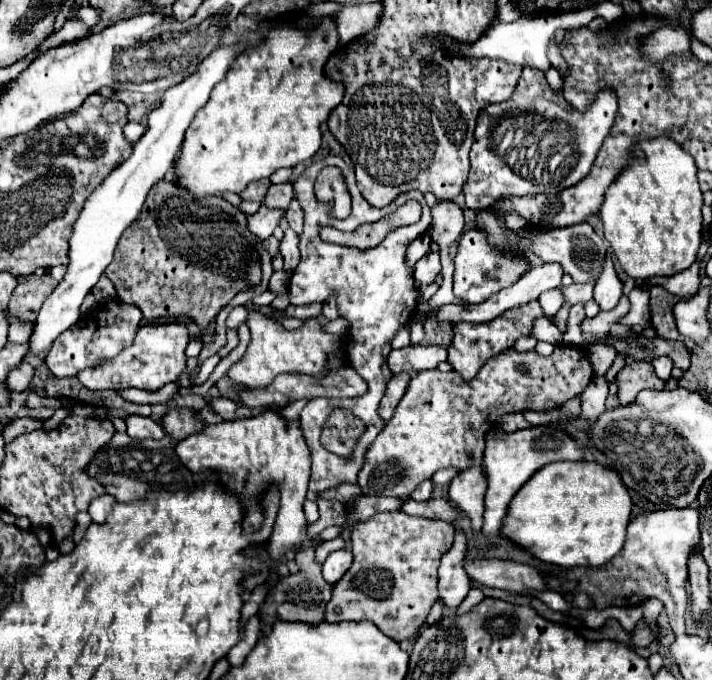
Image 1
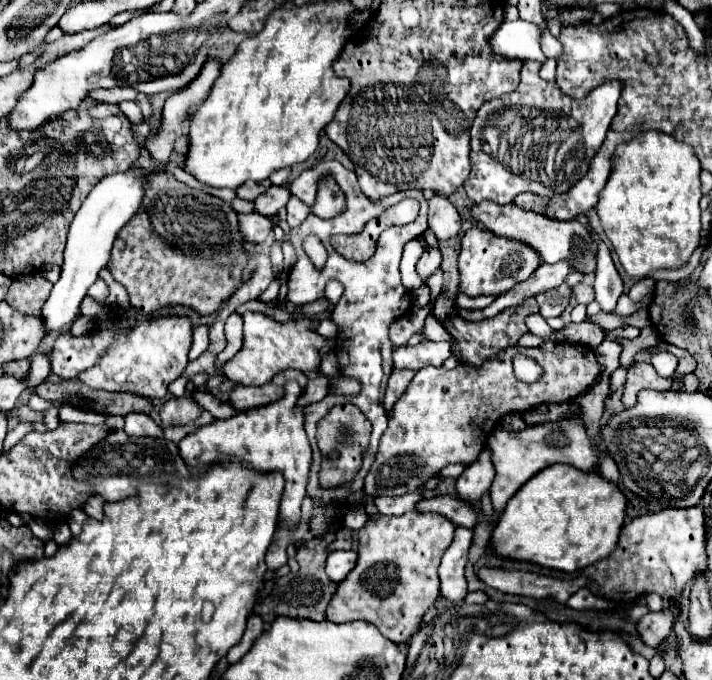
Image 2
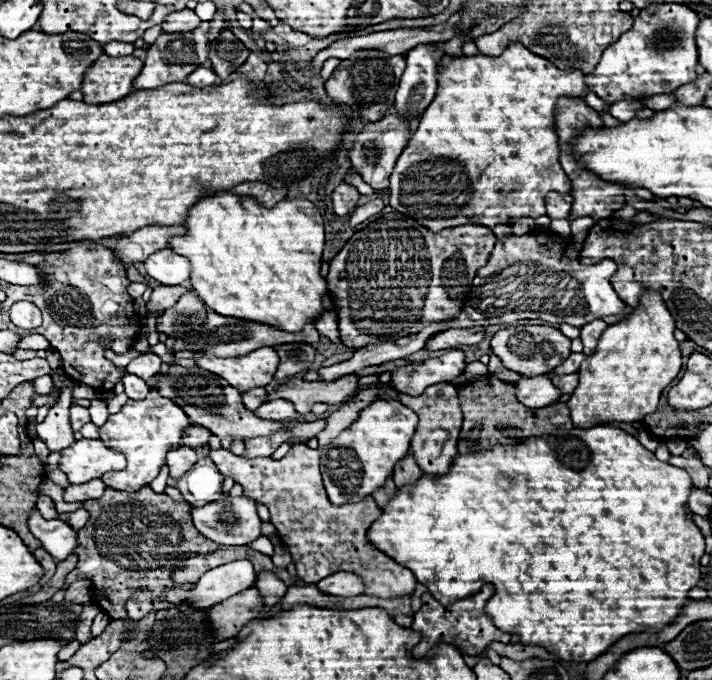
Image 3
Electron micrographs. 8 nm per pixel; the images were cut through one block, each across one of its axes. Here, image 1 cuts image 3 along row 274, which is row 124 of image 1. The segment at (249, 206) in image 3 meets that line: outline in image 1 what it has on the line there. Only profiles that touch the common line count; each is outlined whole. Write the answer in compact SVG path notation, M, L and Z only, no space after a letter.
M322 18L316 30L300 30L300 26L272 26L264 42L246 48L234 62L232 70L218 82L206 106L196 112L196 118L186 130L182 154L176 160L180 186L196 196L222 194L226 190L240 194L248 182L270 178L278 168L292 168L310 160L320 150L320 124L328 120L334 106L344 98L344 84L334 82L324 74L324 62L340 48L336 24L332 18Z

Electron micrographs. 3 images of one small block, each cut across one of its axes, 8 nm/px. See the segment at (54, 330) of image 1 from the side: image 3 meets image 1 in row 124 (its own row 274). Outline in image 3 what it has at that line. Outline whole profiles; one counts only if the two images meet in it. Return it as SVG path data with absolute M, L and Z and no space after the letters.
M170 248L158 250L144 260L146 274L164 286L182 286L190 278L190 262Z

